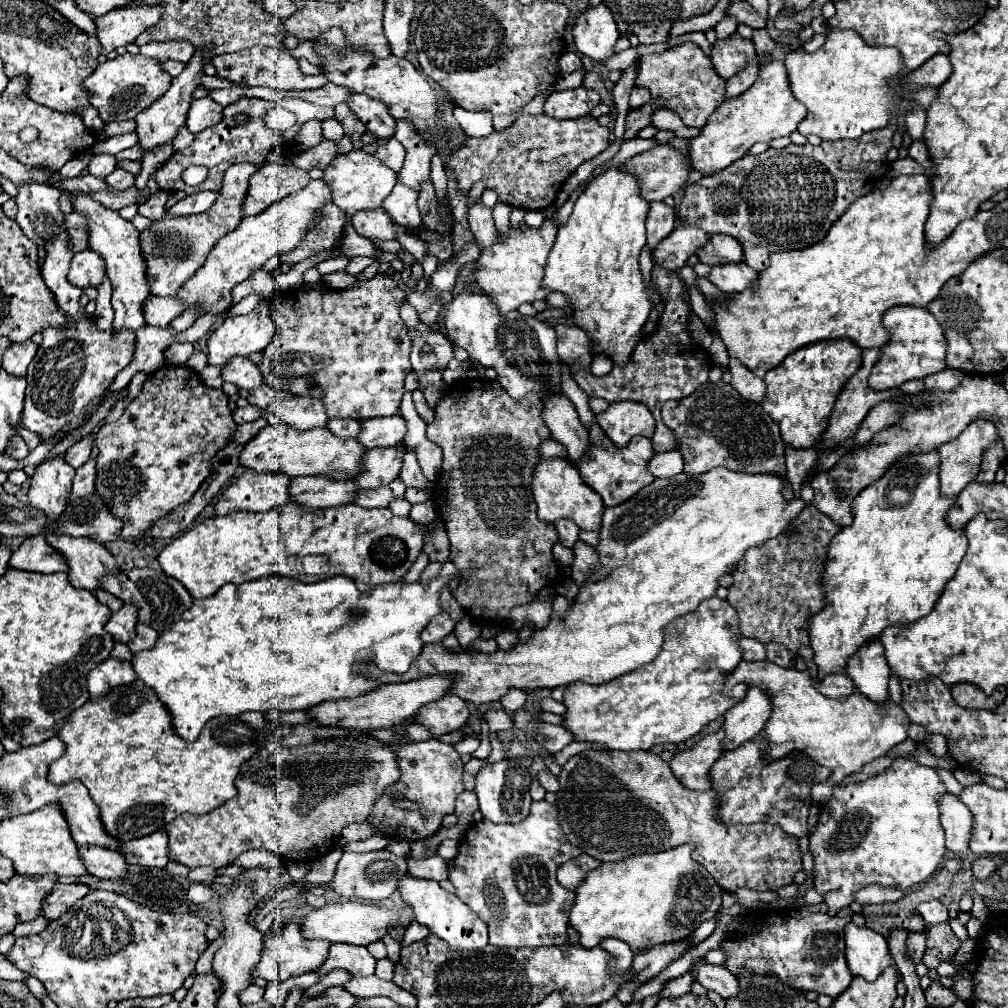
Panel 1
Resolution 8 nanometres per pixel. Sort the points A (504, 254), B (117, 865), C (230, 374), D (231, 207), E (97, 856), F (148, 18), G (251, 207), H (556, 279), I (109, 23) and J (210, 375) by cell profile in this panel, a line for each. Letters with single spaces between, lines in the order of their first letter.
A
B E
C
D
F I
G
H
J

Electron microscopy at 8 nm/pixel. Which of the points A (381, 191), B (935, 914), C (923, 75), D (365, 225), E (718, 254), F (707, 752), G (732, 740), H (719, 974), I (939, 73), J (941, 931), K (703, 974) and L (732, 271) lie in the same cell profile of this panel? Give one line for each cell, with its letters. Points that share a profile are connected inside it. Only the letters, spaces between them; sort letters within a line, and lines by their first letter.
A
B
C I
D
E
F
G
H K
J
L

